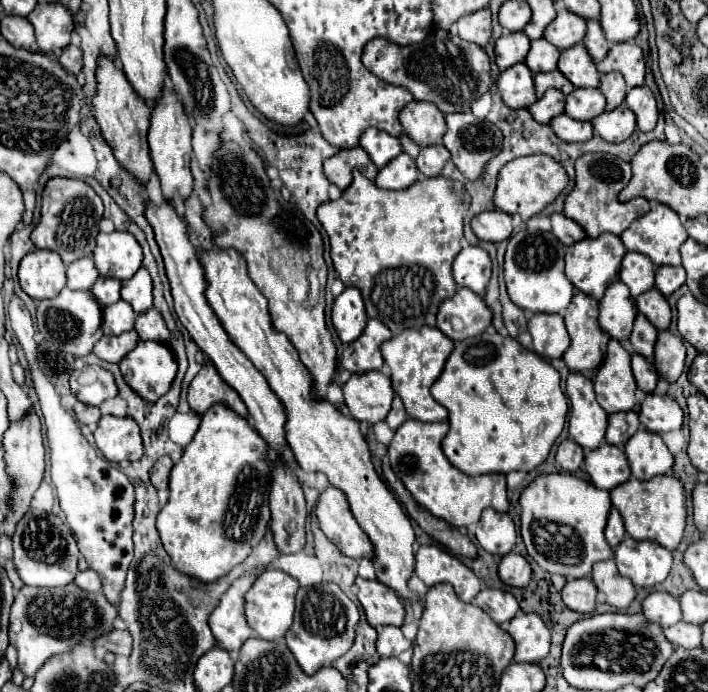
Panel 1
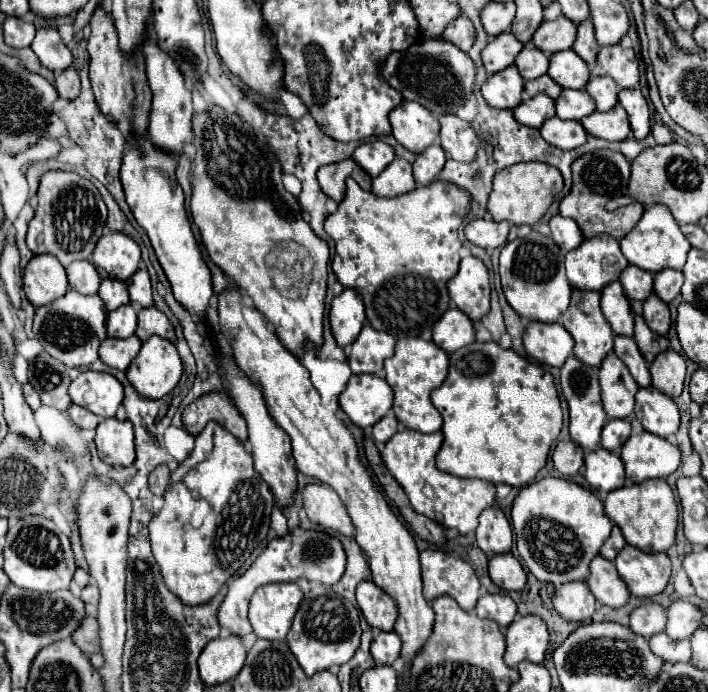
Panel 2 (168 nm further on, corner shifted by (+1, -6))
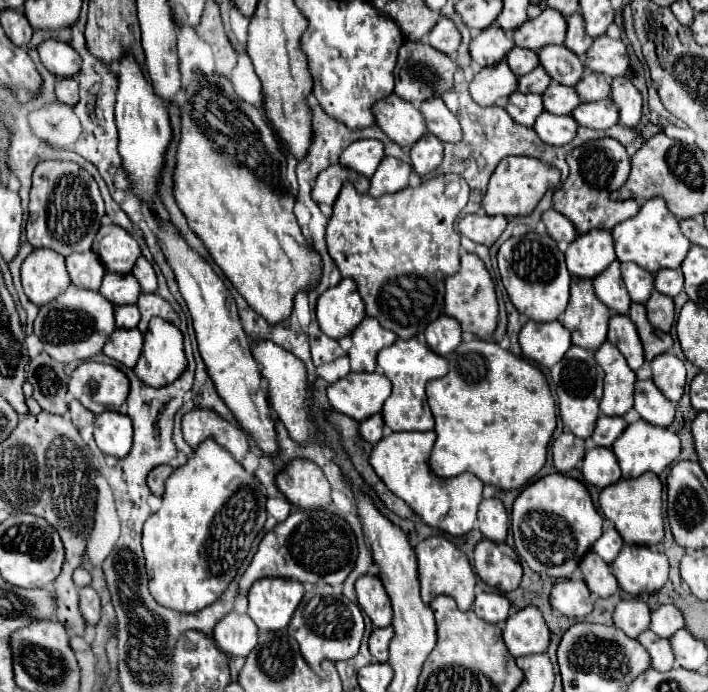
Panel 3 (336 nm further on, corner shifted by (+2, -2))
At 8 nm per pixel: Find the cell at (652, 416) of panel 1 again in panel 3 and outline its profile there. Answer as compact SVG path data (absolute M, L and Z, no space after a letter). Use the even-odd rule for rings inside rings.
M653 380L635 382L635 410L645 422L663 428L667 428L675 418L675 404L663 396Z

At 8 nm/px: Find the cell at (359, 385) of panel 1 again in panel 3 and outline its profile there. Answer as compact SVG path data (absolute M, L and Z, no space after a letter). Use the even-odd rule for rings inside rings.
M349 372L345 378L339 378L327 386L327 396L333 410L351 416L357 422L381 412L389 394L391 384L381 372Z

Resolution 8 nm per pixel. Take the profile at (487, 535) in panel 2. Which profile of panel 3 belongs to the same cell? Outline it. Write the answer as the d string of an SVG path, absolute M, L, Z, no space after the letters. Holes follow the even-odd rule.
M499 498L483 500L479 506L477 520L479 520L479 530L483 532L485 538L495 540L495 542L505 540L507 528L509 528L509 516L507 516L507 510Z

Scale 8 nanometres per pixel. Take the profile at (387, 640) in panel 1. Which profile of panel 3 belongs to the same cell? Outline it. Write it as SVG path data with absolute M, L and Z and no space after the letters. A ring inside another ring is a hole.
M393 626L375 628L369 636L369 652L372 655L372 662L385 663L389 658L389 642L393 638Z

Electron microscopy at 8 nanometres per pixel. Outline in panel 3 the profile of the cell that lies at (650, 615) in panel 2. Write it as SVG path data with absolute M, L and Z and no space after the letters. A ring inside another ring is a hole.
M623 600L615 606L613 626L623 630L629 638L637 638L649 628L649 616L651 610L643 600Z

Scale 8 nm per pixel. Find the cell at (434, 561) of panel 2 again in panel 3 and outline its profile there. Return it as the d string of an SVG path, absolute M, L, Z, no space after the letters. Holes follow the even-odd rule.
M429 536L415 546L415 556L417 556L417 572L419 572L419 584L421 584L421 598L425 604L429 604L435 596L445 594L455 598L459 610L471 608L475 598L475 574L471 570L467 556L461 550L457 550L443 536Z

